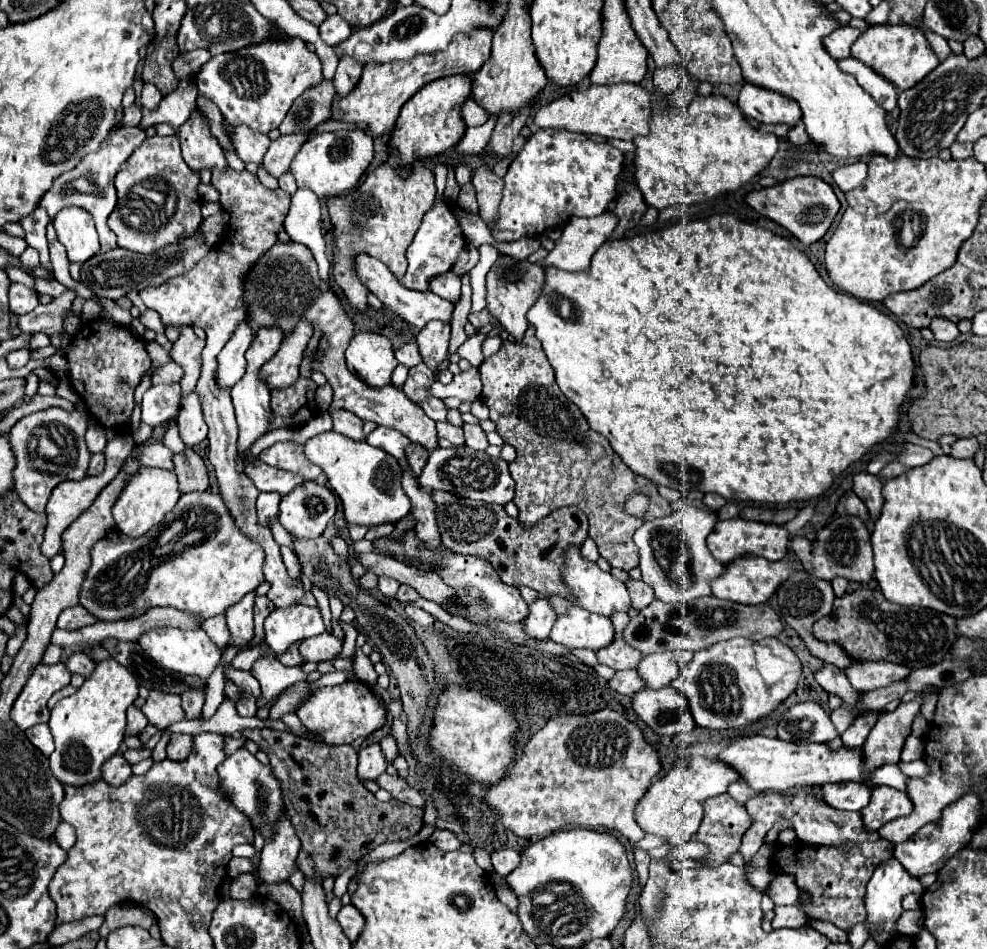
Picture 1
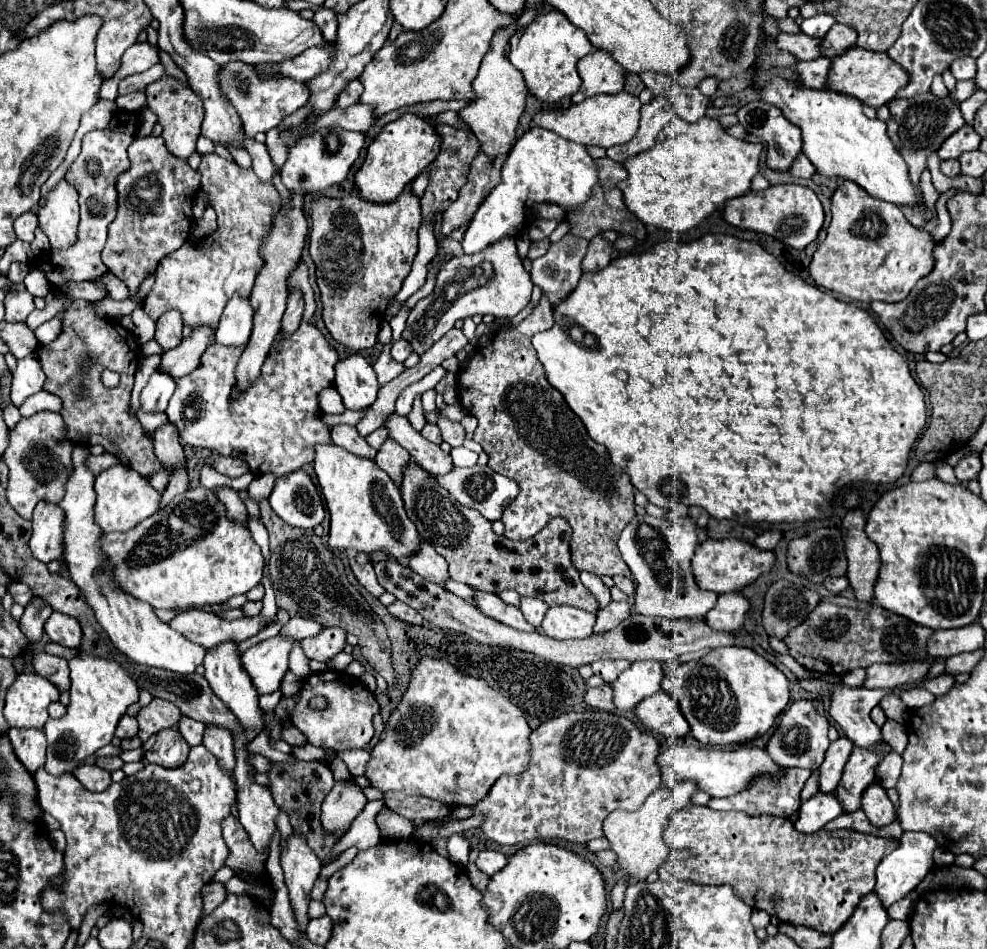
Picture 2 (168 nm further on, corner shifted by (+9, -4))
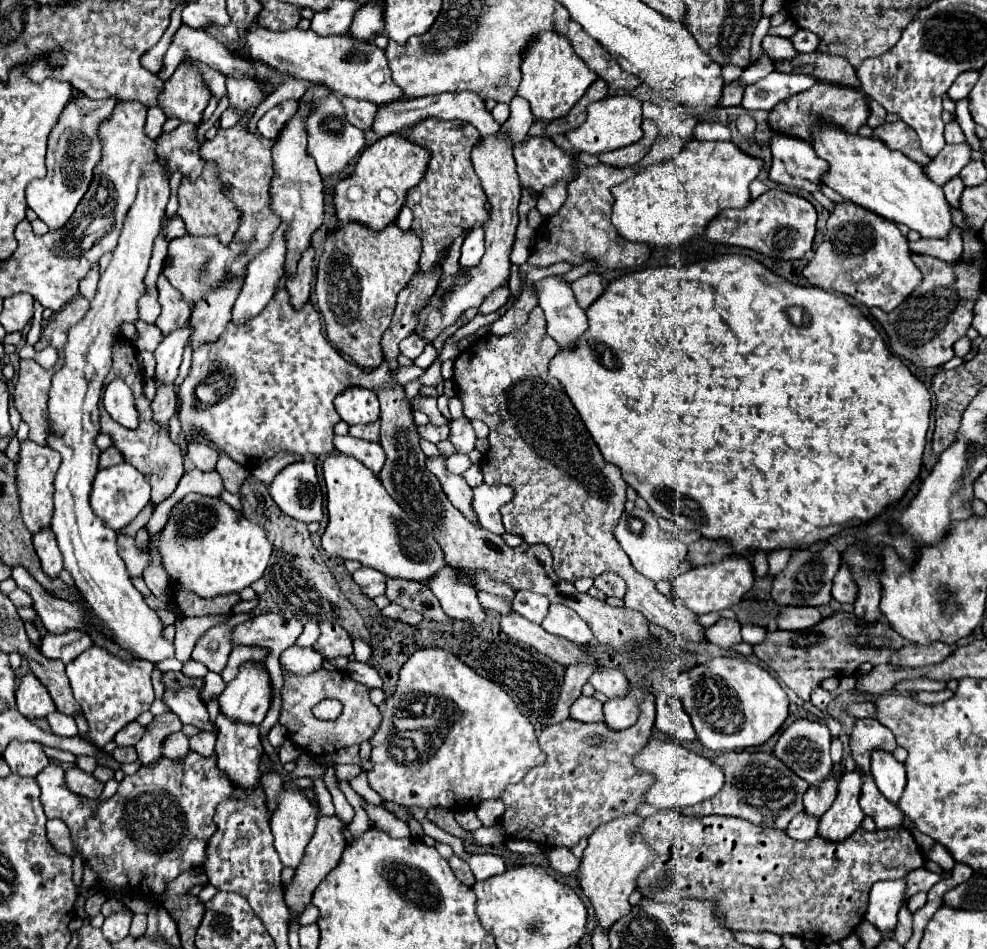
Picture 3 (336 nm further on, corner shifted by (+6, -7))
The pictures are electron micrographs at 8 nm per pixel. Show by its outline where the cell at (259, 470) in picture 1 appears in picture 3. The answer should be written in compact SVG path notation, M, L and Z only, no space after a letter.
M195 440L187 446L187 456L203 472L213 472L219 460L219 452L205 440Z

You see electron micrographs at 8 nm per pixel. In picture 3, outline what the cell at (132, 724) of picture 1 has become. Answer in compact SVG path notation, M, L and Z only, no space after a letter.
M129 722L125 728L121 728L121 730L117 732L115 742L117 742L117 746L135 746L135 744L141 740L143 732L145 732L145 728L143 728L141 724Z

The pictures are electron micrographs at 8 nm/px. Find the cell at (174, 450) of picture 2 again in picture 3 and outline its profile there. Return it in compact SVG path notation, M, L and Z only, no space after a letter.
M157 384L157 394L151 402L151 408L153 408L153 414L155 414L155 420L157 424L161 426L169 426L169 420L173 418L175 414L175 406L177 406L177 400L175 400L175 390L173 388L161 388Z

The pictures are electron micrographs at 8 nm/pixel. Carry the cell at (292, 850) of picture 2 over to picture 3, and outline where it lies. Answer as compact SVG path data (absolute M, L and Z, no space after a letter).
M285 786L279 796L279 806L275 814L271 816L271 832L275 836L275 850L285 868L297 870L297 866L305 858L305 846L309 844L315 832L315 824L317 824L317 810L309 804L305 794L301 794L301 790L295 786Z

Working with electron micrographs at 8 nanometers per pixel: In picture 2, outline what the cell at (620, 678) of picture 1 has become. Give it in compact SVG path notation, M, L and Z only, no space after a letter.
M606 683L598 689L586 689L584 693L584 701L586 705L600 709L600 711L614 711L614 703L612 703L612 687Z

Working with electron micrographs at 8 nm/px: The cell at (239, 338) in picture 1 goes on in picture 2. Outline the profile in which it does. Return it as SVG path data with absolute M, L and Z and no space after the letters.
M232 297L222 313L222 321L216 331L216 343L226 347L242 347L252 333L252 313L254 309L248 299Z

